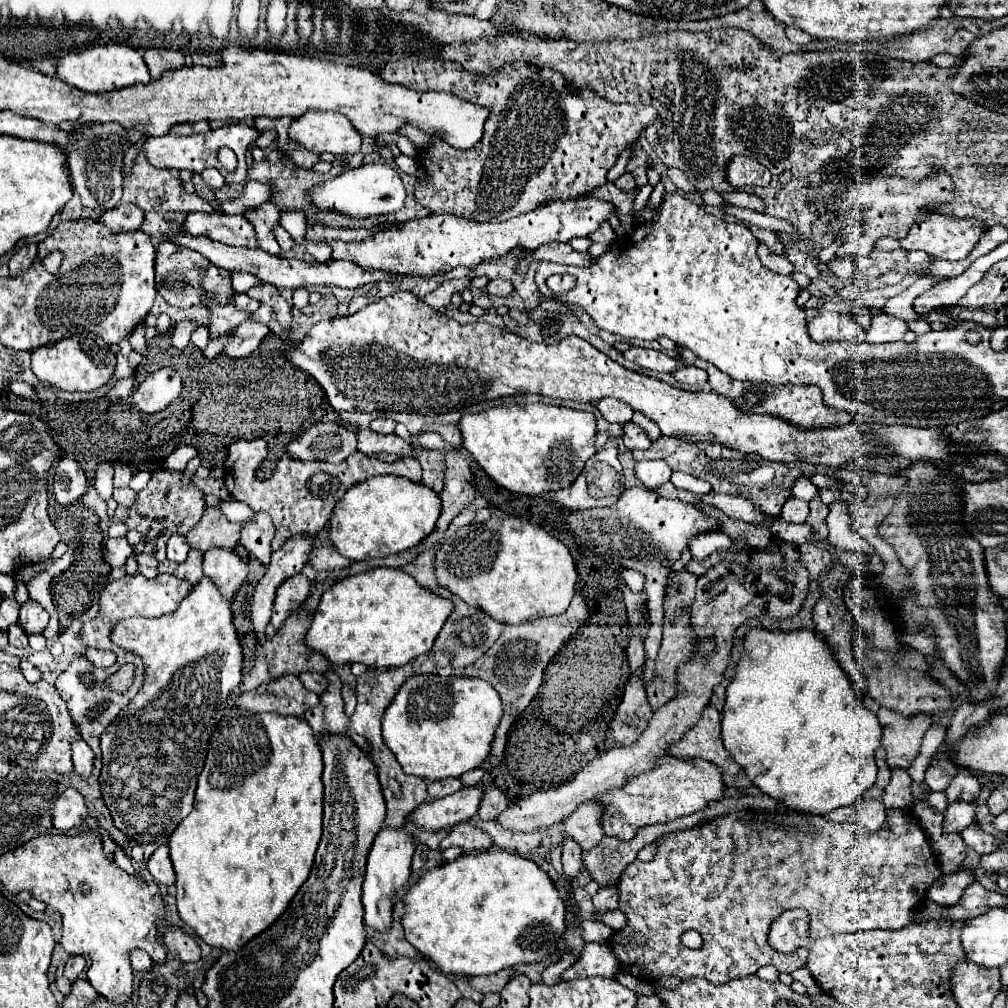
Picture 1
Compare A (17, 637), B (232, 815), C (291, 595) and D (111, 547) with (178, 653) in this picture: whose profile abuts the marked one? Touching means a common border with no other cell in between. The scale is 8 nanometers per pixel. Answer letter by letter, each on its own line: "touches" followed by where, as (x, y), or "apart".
A: apart
B: touches (198, 775)
C: apart
D: apart

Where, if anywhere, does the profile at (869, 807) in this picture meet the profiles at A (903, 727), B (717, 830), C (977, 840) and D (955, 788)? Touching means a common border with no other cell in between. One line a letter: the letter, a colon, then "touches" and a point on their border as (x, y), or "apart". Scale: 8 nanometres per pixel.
A: apart
B: touches (858, 823)
C: apart
D: apart

